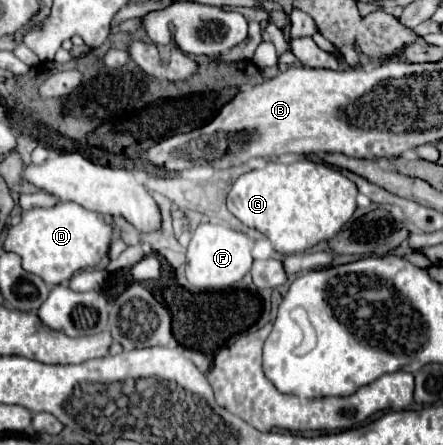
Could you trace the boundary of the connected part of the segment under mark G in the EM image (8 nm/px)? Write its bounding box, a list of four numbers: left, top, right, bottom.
[227,159,357,255]

